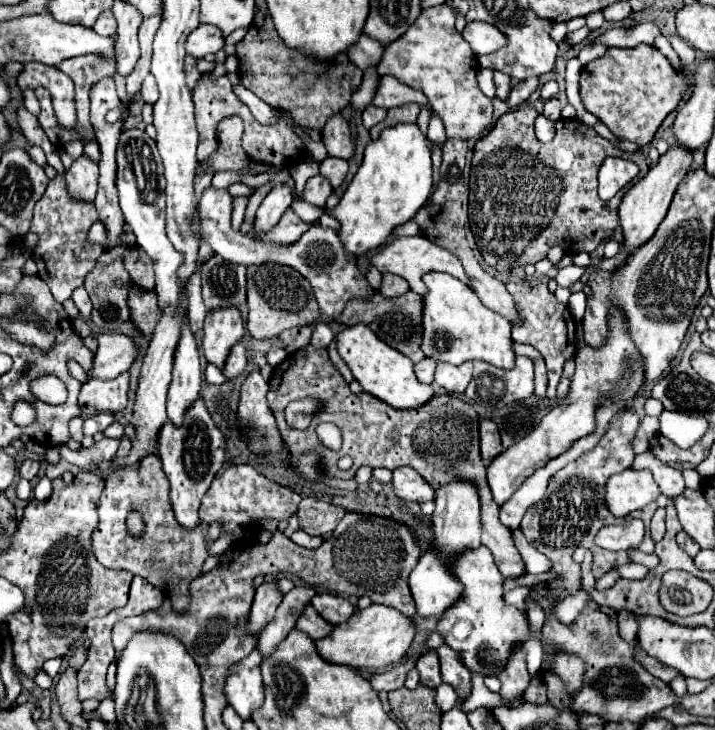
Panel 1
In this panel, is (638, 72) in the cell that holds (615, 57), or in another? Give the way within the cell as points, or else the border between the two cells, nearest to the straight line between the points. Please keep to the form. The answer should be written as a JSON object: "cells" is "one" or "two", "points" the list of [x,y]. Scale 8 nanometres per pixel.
{"cells":"one","points":[[627,63]]}

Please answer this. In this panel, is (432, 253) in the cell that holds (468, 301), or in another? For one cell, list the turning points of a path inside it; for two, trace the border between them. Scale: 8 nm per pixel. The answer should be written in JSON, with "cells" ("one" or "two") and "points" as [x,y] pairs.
{"cells":"two","points":[[423,297],[425,293],[428,293],[428,287],[423,281],[423,277],[430,272],[448,273],[471,287]]}

